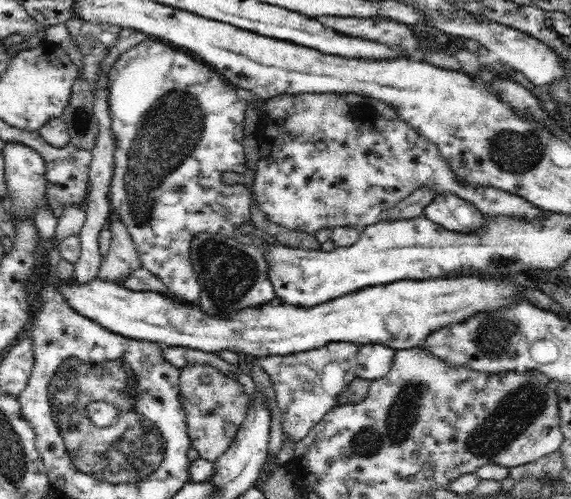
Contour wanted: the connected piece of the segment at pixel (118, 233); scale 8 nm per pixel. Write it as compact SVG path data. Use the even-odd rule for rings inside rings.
M114 210L108 228L112 241L107 255L101 260L98 278L120 285L124 278L141 267L140 257L126 225Z

